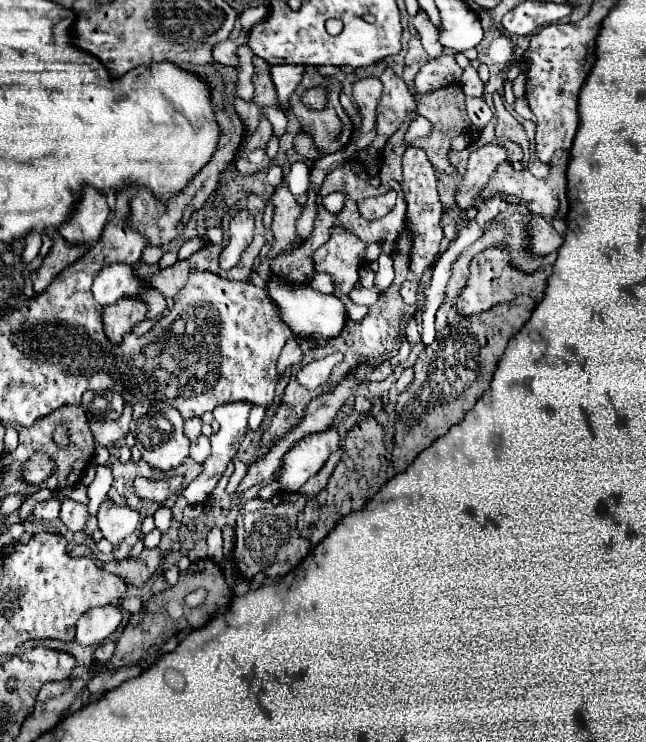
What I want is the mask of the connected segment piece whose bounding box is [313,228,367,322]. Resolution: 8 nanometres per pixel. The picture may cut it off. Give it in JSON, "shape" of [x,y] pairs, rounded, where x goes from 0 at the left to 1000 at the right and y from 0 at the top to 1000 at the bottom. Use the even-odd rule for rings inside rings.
{"shape":[[[515,307],[512,323],[485,342],[488,364],[506,367],[519,377],[519,399],[525,399],[540,420],[540,431],[559,434],[568,426],[568,412],[550,412],[537,396],[556,377],[556,361],[565,353],[565,326],[534,307]]]}

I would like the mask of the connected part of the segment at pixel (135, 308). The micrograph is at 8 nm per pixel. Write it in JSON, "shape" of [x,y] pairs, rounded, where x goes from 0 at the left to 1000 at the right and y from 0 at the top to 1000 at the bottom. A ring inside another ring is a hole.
{"shape":[[[215,402],[181,404],[181,410],[166,412],[159,418],[163,450],[172,464],[187,464],[190,453],[203,447],[203,442],[228,429],[228,412]]]}

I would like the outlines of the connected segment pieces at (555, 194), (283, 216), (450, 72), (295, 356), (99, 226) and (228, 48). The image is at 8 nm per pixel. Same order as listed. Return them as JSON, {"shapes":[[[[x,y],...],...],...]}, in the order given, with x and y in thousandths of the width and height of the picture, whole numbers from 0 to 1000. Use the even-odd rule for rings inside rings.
{"shapes":[[[[862,205],[862,210],[853,216],[853,235],[844,243],[828,240],[816,226],[807,232],[797,232],[788,218],[779,218],[769,224],[766,235],[760,237],[757,248],[741,261],[745,267],[763,267],[772,264],[788,275],[822,275],[822,286],[834,288],[841,294],[875,294],[881,286],[881,270],[878,270],[878,218],[881,205]]],[[[435,248],[423,264],[420,264],[420,275],[426,278],[426,291],[423,291],[423,332],[420,340],[409,350],[404,352],[399,369],[407,377],[415,377],[420,371],[418,352],[447,337],[454,332],[454,323],[460,321],[460,296],[469,286],[469,278],[463,272],[457,272],[457,264],[447,259],[444,248]]],[[[686,75],[680,81],[664,81],[642,105],[642,127],[655,129],[667,121],[695,116],[698,111],[714,108],[714,92],[701,75]]],[[[457,456],[444,458],[444,464],[438,466],[438,474],[435,474],[435,480],[432,480],[432,488],[429,488],[432,504],[438,504],[438,499],[441,499],[444,493],[457,493],[457,491],[463,491],[466,485],[469,485],[469,477],[466,477],[466,469],[463,469],[460,458],[457,458]]],[[[128,253],[128,264],[116,278],[116,286],[107,299],[94,305],[94,318],[110,329],[135,329],[141,332],[159,313],[166,302],[169,278],[163,272],[163,261]]],[[[345,54],[342,59],[330,62],[330,81],[351,89],[367,89],[367,62],[376,59],[373,54]]]]}

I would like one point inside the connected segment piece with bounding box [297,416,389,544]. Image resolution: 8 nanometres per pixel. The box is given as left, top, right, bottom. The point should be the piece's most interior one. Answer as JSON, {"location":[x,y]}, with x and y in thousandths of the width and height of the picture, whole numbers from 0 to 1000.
{"location":[567,625]}

